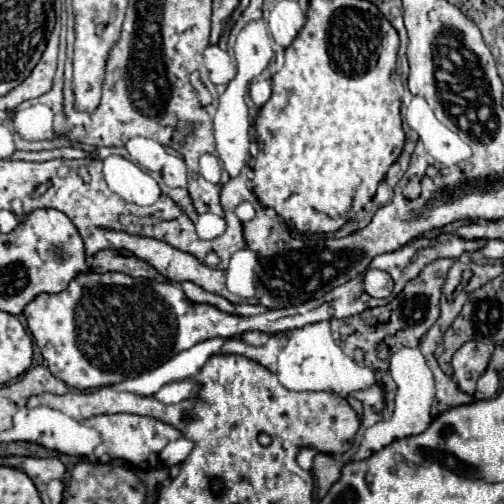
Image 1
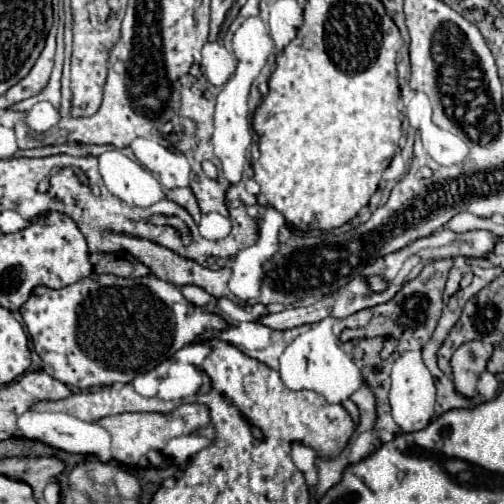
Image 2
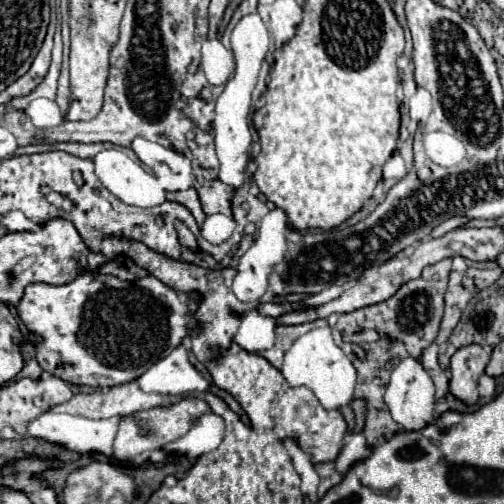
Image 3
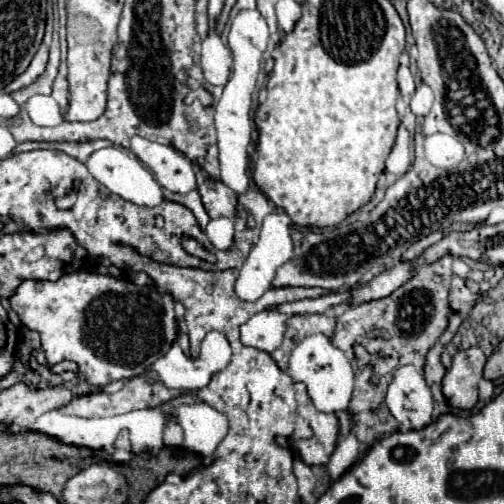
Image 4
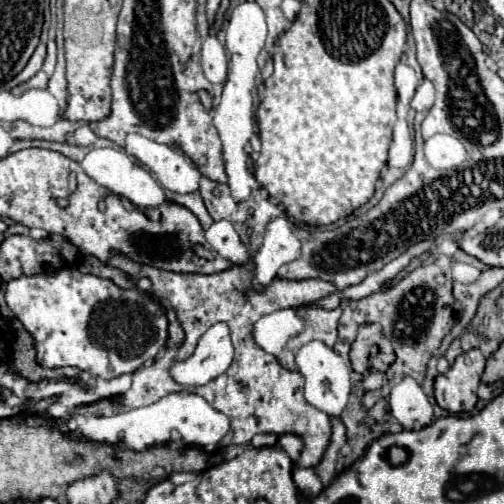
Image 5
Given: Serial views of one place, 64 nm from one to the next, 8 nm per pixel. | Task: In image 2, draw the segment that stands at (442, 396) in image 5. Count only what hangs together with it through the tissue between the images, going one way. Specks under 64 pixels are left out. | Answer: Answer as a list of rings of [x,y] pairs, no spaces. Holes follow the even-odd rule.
[[[466,342],[462,344],[452,356],[452,376],[454,388],[460,396],[474,398],[476,396],[476,382],[480,374],[486,370],[490,360],[490,352],[482,342]]]

